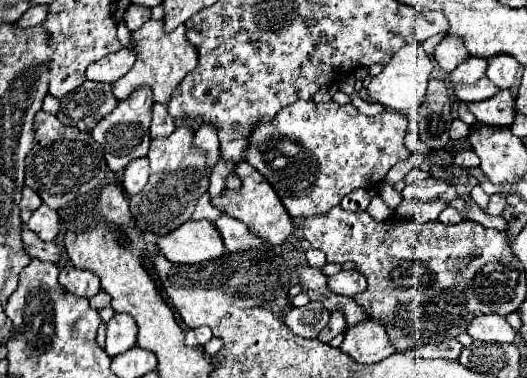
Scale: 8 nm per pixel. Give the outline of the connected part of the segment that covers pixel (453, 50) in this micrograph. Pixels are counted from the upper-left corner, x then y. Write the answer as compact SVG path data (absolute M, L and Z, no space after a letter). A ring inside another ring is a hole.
M445 36L443 42L435 48L433 56L441 66L441 70L445 72L453 72L461 62L465 62L465 58L469 58L461 38L453 38L453 36Z

